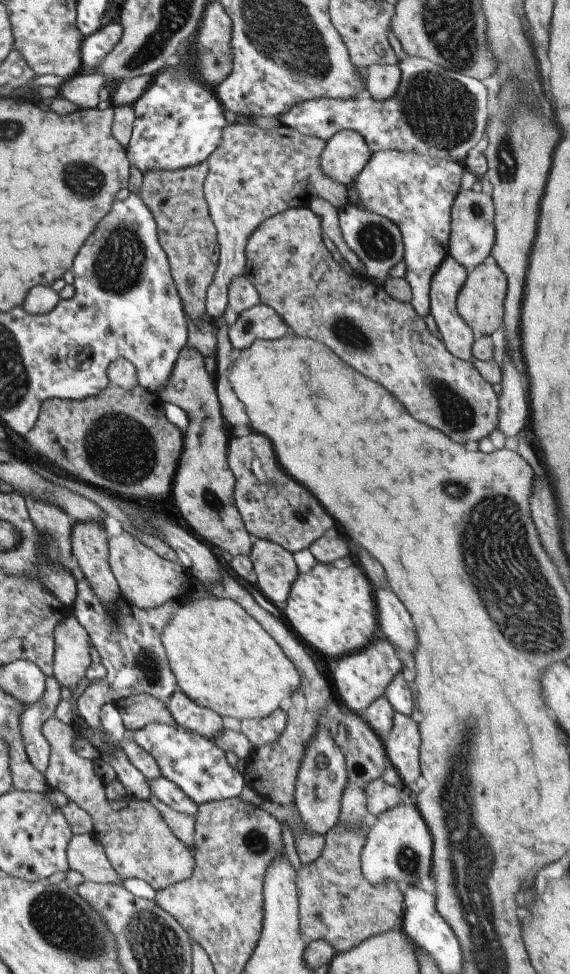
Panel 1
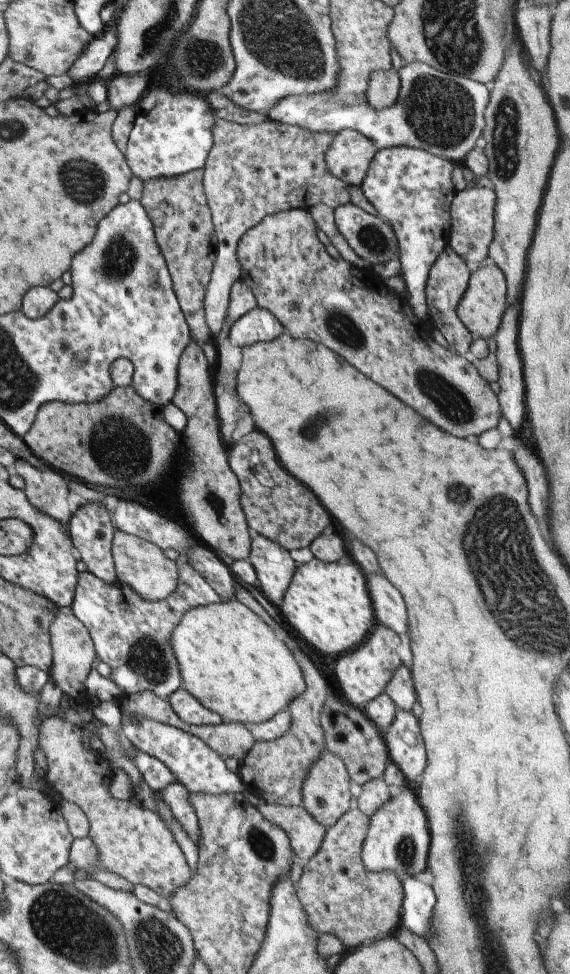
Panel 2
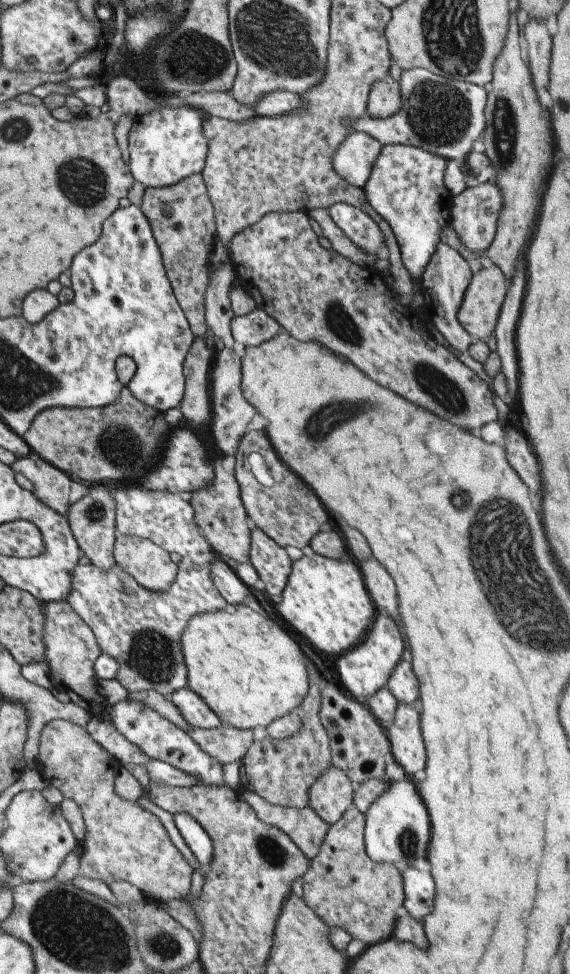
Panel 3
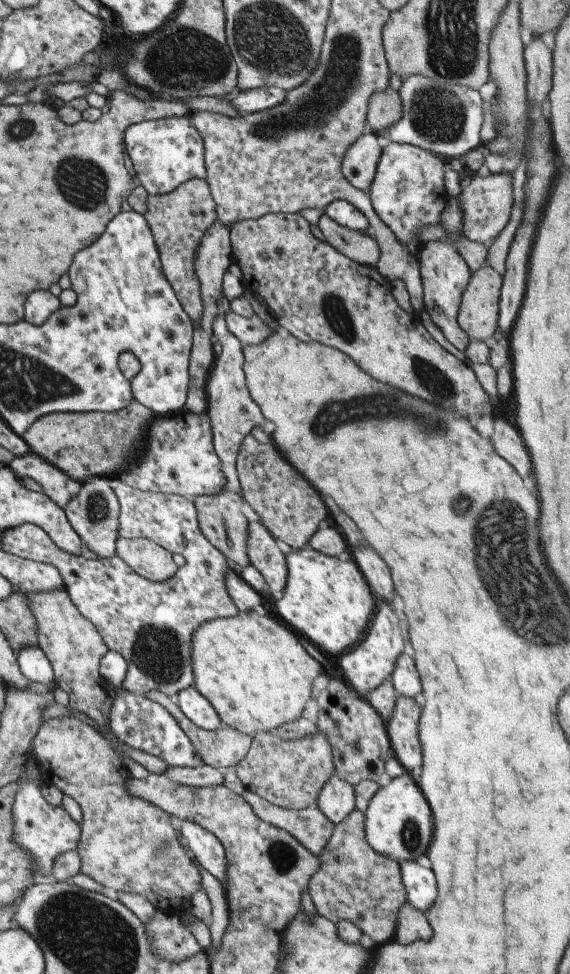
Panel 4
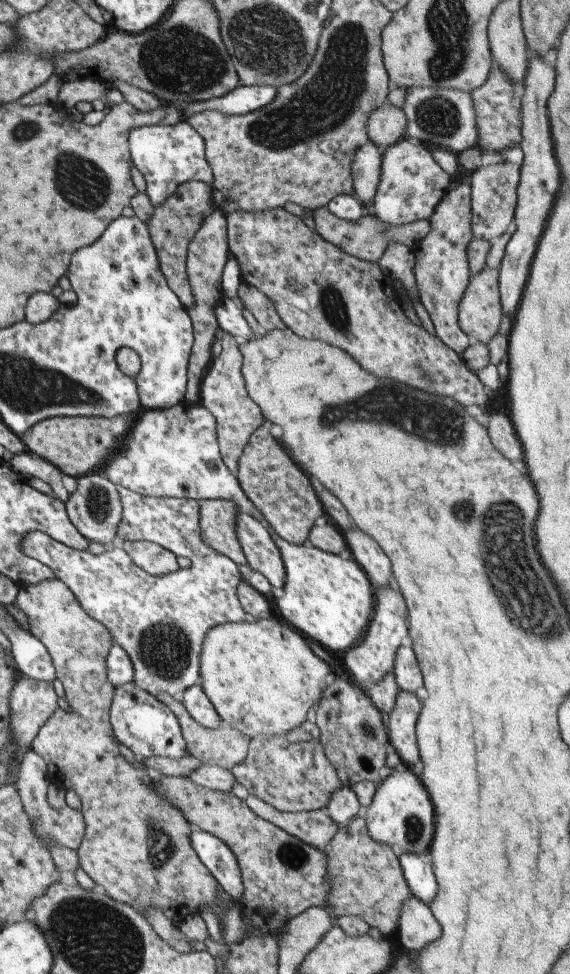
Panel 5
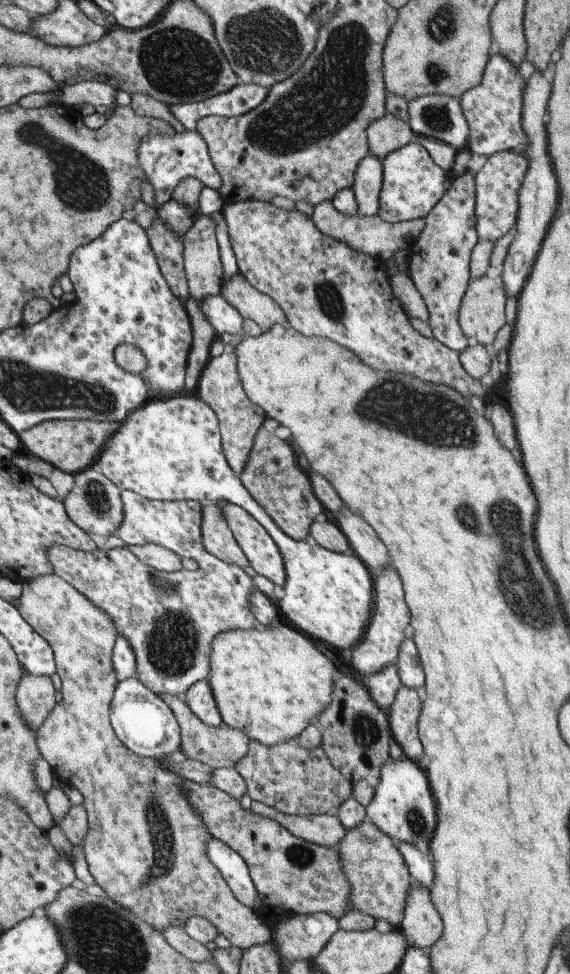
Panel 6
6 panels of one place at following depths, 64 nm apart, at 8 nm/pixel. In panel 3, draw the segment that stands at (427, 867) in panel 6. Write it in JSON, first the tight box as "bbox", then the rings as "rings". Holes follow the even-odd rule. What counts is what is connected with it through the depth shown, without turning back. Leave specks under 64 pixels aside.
{"bbox":[400,866,434,920],"rings":[[[409,866],[400,873],[404,901],[402,909],[415,920],[427,916],[434,904],[434,882],[430,872],[421,871]]]}

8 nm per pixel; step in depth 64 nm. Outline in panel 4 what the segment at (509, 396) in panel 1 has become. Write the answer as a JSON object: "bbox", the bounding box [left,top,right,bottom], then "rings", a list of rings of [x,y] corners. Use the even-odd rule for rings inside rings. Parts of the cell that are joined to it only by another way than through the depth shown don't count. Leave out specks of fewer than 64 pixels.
{"bbox":[496,222,533,339],"rings":[[[523,222],[521,228],[517,230],[517,236],[513,236],[513,242],[509,244],[505,270],[501,274],[496,330],[501,332],[506,339],[515,322],[515,316],[519,312],[521,298],[525,292],[525,264],[529,256],[531,232],[533,232],[533,226]]]}

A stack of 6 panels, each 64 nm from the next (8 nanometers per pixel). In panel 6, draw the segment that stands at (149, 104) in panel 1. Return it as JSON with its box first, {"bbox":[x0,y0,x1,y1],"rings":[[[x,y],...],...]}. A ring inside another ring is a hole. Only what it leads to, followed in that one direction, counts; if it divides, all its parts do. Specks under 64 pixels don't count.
{"bbox":[137,130,221,209],"rings":[[[185,130],[181,134],[173,133],[173,136],[149,134],[149,136],[143,136],[137,144],[139,144],[137,162],[139,162],[141,170],[143,170],[143,178],[153,188],[155,209],[163,206],[170,199],[175,186],[187,176],[197,178],[202,182],[203,186],[213,188],[217,192],[221,188],[221,178],[219,178],[219,174],[217,174],[209,160],[205,142],[197,132]]]}

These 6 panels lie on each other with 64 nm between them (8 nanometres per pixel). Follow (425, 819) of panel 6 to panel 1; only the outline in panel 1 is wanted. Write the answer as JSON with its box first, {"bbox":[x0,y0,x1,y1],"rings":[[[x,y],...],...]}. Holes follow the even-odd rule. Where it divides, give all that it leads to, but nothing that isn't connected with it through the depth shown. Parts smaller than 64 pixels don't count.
{"bbox":[360,791,431,890],"rings":[[[409,791],[409,794],[399,806],[393,806],[372,818],[372,823],[366,831],[360,850],[360,870],[371,886],[393,880],[403,890],[407,884],[417,882],[417,874],[427,876],[430,872],[431,835],[412,800],[412,791]]]}

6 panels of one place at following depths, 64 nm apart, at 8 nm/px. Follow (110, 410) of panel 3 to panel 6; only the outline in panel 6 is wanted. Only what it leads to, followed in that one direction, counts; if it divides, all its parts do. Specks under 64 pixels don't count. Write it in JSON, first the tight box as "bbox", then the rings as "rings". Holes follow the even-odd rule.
{"bbox":[16,420,110,475],"rings":[[[48,420],[16,435],[21,444],[21,451],[73,475],[93,466],[101,446],[109,440],[110,424],[110,422],[92,420]]]}

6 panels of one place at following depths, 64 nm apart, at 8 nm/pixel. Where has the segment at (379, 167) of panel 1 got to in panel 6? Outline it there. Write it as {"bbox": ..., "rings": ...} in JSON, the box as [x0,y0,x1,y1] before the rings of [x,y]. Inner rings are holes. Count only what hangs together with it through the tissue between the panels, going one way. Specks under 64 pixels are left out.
{"bbox":[377,140,451,224],"rings":[[[411,140],[395,152],[389,152],[381,161],[382,183],[379,191],[377,216],[389,224],[423,219],[451,184],[447,184],[445,171],[429,157],[425,148]]]}

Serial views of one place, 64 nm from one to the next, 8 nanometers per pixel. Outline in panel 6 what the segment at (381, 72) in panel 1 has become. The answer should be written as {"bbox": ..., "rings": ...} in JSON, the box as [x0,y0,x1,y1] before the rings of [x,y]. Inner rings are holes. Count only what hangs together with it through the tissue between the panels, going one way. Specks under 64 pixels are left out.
{"bbox":[366,114,413,160],"rings":[[[385,114],[381,120],[375,120],[366,128],[367,150],[377,160],[383,160],[389,152],[399,150],[413,140],[413,132],[403,120]]]}

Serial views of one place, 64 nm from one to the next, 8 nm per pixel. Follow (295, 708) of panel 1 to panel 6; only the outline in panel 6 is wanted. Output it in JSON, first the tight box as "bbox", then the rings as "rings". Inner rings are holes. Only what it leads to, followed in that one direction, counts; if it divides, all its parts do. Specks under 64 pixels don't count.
{"bbox":[233,740,353,815],"rings":[[[250,740],[245,756],[241,756],[233,767],[244,779],[252,801],[288,815],[336,815],[341,802],[352,795],[353,784],[331,766],[323,750],[303,748],[294,741],[266,746],[257,740]]]}

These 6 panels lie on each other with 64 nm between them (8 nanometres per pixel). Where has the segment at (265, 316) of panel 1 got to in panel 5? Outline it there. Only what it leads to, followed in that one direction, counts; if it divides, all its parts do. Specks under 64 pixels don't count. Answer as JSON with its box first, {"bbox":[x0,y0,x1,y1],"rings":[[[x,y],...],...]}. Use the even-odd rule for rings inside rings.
{"bbox":[213,295,254,341],"rings":[[[224,295],[220,297],[213,308],[213,314],[217,320],[217,328],[229,336],[234,336],[238,341],[247,341],[254,336],[233,299]]]}

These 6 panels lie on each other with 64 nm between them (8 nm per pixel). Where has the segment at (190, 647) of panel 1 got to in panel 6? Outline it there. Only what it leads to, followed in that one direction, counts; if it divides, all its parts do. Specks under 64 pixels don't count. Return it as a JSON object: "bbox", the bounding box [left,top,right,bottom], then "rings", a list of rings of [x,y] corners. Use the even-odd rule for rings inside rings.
{"bbox":[206,620,333,746],"rings":[[[277,620],[267,628],[257,626],[251,630],[219,632],[211,640],[206,679],[223,724],[240,730],[249,740],[271,746],[279,742],[292,742],[305,730],[305,726],[309,726],[311,718],[317,720],[321,710],[329,706],[333,688],[332,672],[333,664],[309,639]]]}

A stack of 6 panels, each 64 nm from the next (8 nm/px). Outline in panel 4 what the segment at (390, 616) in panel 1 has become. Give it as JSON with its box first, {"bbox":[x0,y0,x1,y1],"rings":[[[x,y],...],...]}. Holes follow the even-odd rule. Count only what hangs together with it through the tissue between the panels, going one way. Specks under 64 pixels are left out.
{"bbox":[350,548,393,602],"rings":[[[371,548],[351,549],[350,557],[363,574],[374,600],[391,602],[393,600],[393,582],[391,582],[389,570],[383,564],[383,560],[379,560],[379,556],[375,552],[371,552]]]}

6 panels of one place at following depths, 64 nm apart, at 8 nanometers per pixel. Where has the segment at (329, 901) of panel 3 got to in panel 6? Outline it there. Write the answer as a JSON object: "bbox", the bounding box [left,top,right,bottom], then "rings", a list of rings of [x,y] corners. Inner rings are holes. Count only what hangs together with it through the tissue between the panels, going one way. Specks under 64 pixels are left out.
{"bbox":[335,822,411,928],"rings":[[[361,822],[359,828],[351,828],[345,831],[345,836],[339,840],[339,846],[335,848],[339,854],[341,872],[347,878],[349,886],[349,902],[351,911],[363,912],[376,921],[383,918],[394,928],[400,923],[404,900],[411,886],[409,872],[405,868],[405,862],[389,836],[381,834],[375,826],[369,822]]]}

